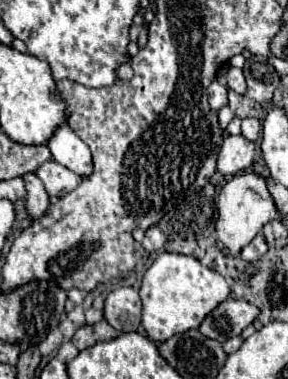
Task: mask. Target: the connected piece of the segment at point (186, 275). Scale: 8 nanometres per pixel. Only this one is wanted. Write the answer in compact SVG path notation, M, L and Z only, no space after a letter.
M163 252L143 276L139 290L143 300L141 324L151 340L165 342L173 334L183 334L191 328L197 328L203 318L229 296L229 292L231 290L225 278L219 272L201 266L193 256Z

